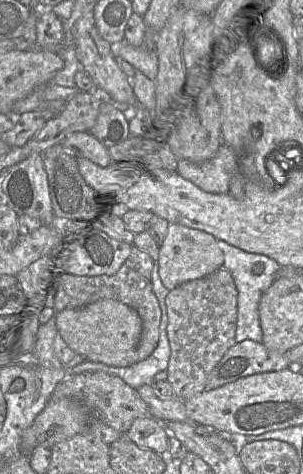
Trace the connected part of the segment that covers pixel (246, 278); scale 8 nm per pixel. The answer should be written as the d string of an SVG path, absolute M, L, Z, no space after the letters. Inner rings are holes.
M217 240L217 245L224 255L224 263L222 267L231 273L238 292L235 341L238 343L244 340L252 340L262 343L259 303L262 295L275 280L277 272L281 266L275 260L263 254L246 252L225 241ZM257 264L261 264L262 266L262 272L260 274L255 274L253 272L253 268Z

